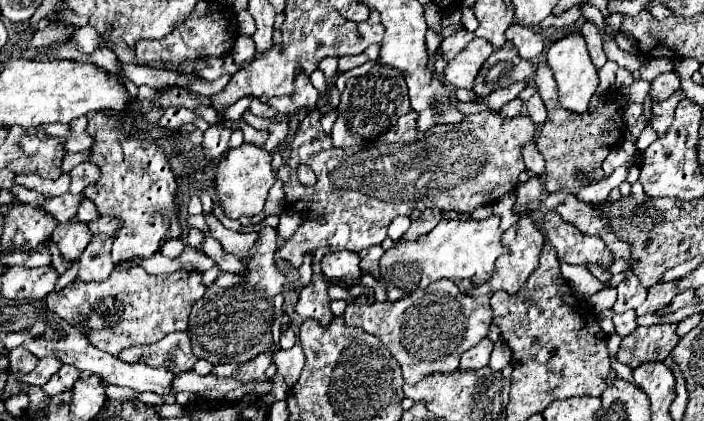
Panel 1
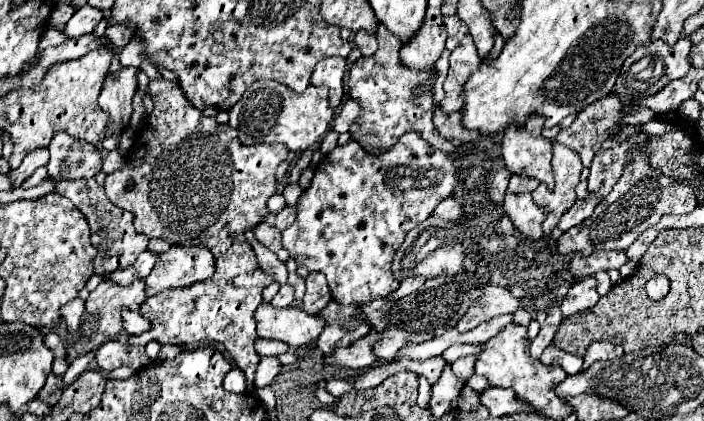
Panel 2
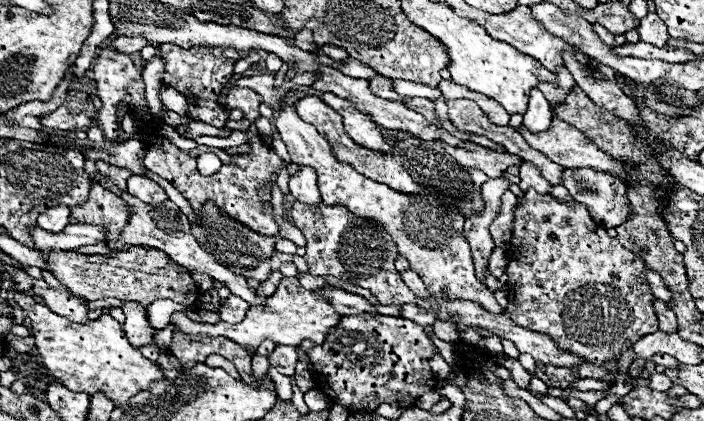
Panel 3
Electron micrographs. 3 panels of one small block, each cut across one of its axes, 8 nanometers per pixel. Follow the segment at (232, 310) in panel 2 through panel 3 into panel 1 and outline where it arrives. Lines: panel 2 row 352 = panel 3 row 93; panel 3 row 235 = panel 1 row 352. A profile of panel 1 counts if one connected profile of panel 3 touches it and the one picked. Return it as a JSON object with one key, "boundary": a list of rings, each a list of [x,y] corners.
{"boundary":[[[272,344],[270,350],[266,352],[260,352],[256,358],[244,362],[244,364],[238,364],[238,366],[226,366],[226,364],[218,364],[212,368],[212,374],[218,374],[218,376],[232,376],[236,380],[264,380],[264,370],[272,364],[272,356],[274,352],[278,352],[278,344]]]}

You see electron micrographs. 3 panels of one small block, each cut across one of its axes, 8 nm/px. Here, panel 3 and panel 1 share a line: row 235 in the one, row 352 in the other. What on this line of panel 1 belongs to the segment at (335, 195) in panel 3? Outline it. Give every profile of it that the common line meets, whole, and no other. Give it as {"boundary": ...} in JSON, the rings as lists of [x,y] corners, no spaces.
{"boundary":[[[442,278],[432,282],[428,288],[414,290],[396,302],[368,302],[368,296],[360,294],[352,304],[346,306],[344,324],[358,326],[364,332],[380,338],[390,354],[398,360],[404,380],[408,384],[416,384],[420,376],[434,372],[448,374],[458,370],[462,352],[488,336],[494,320],[490,296],[492,294],[472,298],[454,282]]]}

